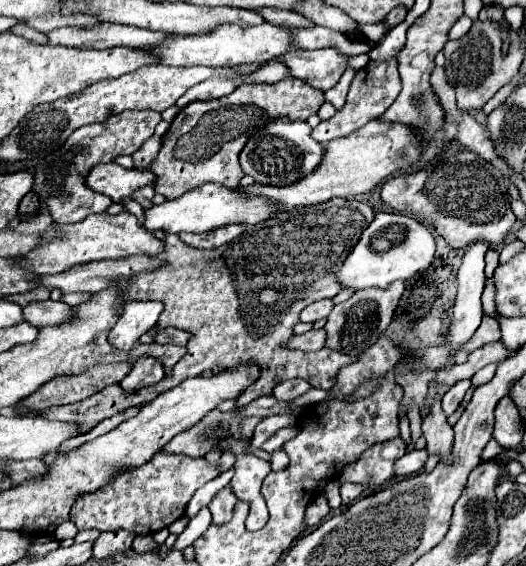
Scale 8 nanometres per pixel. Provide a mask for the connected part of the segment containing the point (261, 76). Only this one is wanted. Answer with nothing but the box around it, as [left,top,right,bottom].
[242,64,288,84]

